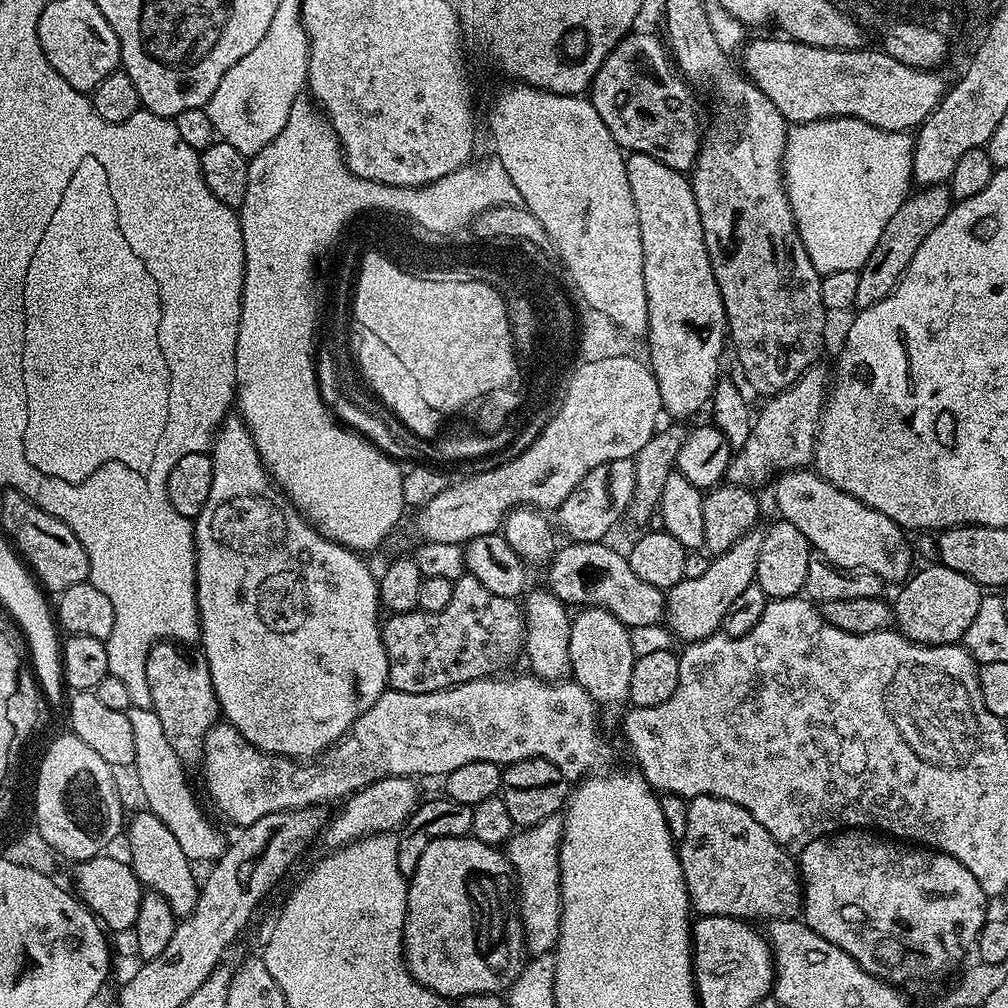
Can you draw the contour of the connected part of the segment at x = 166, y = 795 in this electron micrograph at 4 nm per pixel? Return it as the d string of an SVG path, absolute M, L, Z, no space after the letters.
M132 705L127 711L130 726L134 733L135 762L132 770L136 772L136 780L140 783L140 792L144 795L147 811L152 812L158 818L162 818L162 823L170 829L170 834L174 834L174 839L178 846L182 846L182 854L193 862L199 860L215 861L222 851L220 836L212 832L206 817L200 813L200 808L196 805L196 798L188 786L188 780L184 777L186 771L182 760L174 753L174 748L163 733L162 722L151 707Z

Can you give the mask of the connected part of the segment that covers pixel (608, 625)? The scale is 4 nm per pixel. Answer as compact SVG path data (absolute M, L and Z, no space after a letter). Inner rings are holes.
M588 606L577 612L580 613L575 613L570 630L571 679L582 686L597 705L627 701L630 674L637 658L630 642L630 630L606 609Z

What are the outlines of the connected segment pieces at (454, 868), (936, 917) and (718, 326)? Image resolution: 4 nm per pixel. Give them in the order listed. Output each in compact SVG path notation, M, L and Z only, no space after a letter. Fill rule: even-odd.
M471 834L458 838L434 838L434 842L430 842L430 846L426 846L426 850L422 850L422 858L418 858L418 866L408 880L406 918L404 919L404 961L414 979L424 988L429 988L430 991L438 993L439 996L449 998L459 998L470 994L486 994L487 992L500 994L511 988L526 963L524 927L520 921L517 892L518 885L512 871L512 864L499 847L486 842L478 842Z
M850 828L818 837L799 852L798 871L802 881L802 919L804 923L810 925L819 936L826 938L826 942L834 942L834 946L846 950L846 954L850 954L850 958L854 958L858 966L862 966L862 970L897 986L904 986L907 980L928 980L931 976L940 976L943 972L950 971L956 964L956 955L959 954L960 948L966 947L967 944L969 947L975 941L985 920L990 916L989 897L985 896L982 886L978 886L978 878L974 878L974 874L970 874L970 870L966 870L966 866L962 866L958 858L950 858L946 853L937 852L927 846L905 846L895 839L885 838L872 830Z
M632 154L627 157L630 190L634 194L634 206L638 210L638 226L642 230L642 254L644 255L644 285L648 307L647 363L658 382L660 406L672 418L692 416L700 407L712 399L712 391L721 375L720 355L726 348L728 319L714 278L712 263L706 250L702 234L702 218L694 202L689 177L675 172L670 166L650 158L646 154Z

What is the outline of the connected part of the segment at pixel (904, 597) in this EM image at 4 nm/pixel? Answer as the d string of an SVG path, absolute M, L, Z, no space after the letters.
M939 562L921 572L913 571L899 588L900 593L894 599L894 624L901 636L915 644L961 643L982 599L980 585Z

